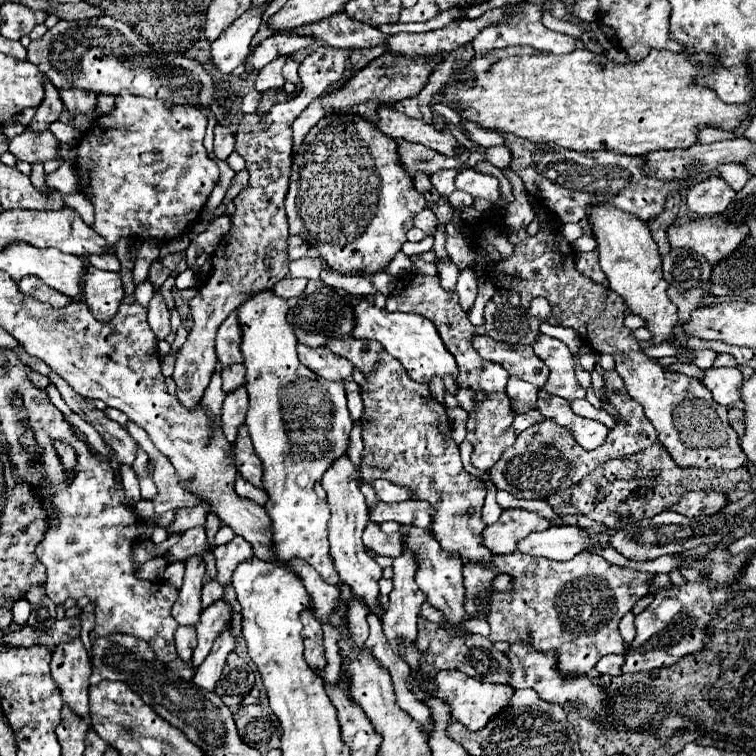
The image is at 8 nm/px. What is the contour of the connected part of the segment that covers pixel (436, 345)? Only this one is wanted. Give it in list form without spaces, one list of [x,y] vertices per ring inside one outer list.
[[[354,299],[352,307],[354,307],[352,335],[360,335],[360,337],[378,341],[392,357],[396,357],[402,363],[402,367],[406,369],[410,379],[414,379],[418,383],[430,383],[430,379],[434,375],[440,375],[440,377],[446,377],[446,375],[456,377],[458,375],[458,367],[456,367],[452,353],[444,347],[436,327],[422,315],[390,313],[386,309],[378,309],[374,303],[370,303],[366,299]]]

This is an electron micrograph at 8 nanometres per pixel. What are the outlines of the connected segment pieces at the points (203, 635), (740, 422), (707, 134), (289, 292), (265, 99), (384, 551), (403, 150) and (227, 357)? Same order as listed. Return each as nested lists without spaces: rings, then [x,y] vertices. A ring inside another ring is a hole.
[[[220,599],[200,615],[200,621],[196,623],[198,645],[192,655],[194,669],[198,669],[200,663],[206,659],[206,655],[210,653],[216,635],[220,635],[220,631],[230,623],[230,613],[232,613],[230,605],[224,599]]]
[[[730,409],[728,411],[728,421],[738,435],[744,435],[744,413],[742,413],[742,409]]]
[[[707,127],[698,134],[698,142],[704,144],[710,144],[717,141],[724,141],[735,138],[732,132],[724,131],[722,129]]]
[[[286,277],[286,279],[278,281],[278,283],[272,287],[272,291],[274,291],[276,295],[280,295],[280,297],[290,299],[290,297],[298,297],[298,295],[306,289],[306,283],[308,283],[308,279],[292,279],[292,277]]]
[[[268,89],[262,93],[262,99],[260,99],[260,105],[256,109],[256,113],[268,113],[272,109],[272,105],[276,103],[282,103],[282,101],[288,101],[296,97],[296,93],[284,93],[284,89]]]
[[[368,523],[366,531],[364,531],[364,545],[374,551],[376,555],[384,555],[384,557],[392,557],[396,559],[398,555],[402,555],[402,535],[398,533],[382,533],[380,531],[380,524]]]
[[[398,141],[398,153],[402,159],[402,165],[408,175],[414,175],[416,171],[424,171],[428,175],[440,171],[440,169],[456,169],[462,167],[462,159],[440,155],[432,149],[420,147],[418,143],[404,143]]]
[[[236,311],[220,325],[220,331],[216,335],[216,355],[218,361],[228,367],[232,363],[242,363],[242,355],[240,355],[240,323],[236,319]]]

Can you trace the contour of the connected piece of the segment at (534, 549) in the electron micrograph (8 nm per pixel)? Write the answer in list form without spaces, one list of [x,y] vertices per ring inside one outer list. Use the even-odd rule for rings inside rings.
[[[552,525],[540,533],[532,533],[520,539],[518,543],[518,549],[522,553],[554,561],[574,559],[582,551],[594,547],[600,547],[600,543],[592,539],[586,531],[582,531],[580,527],[564,527],[564,525]]]

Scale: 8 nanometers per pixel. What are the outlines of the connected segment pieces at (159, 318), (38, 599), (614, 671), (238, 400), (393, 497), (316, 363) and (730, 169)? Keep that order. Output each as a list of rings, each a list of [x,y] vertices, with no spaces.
[[[160,291],[154,293],[154,299],[150,301],[148,309],[150,309],[150,313],[148,313],[148,323],[150,323],[150,329],[154,331],[156,339],[158,339],[158,341],[166,339],[166,335],[170,333],[170,313],[168,313],[168,309],[166,309],[166,305],[164,305],[164,299],[162,299]]]
[[[34,585],[26,593],[26,601],[32,605],[28,625],[36,629],[48,629],[56,621],[56,605],[52,599],[48,599],[44,585]]]
[[[604,655],[604,659],[596,663],[596,671],[606,675],[622,675],[620,671],[622,663],[624,663],[624,655]]]
[[[246,387],[236,389],[232,395],[226,395],[226,401],[222,407],[222,423],[224,423],[222,431],[224,431],[224,437],[228,439],[230,445],[234,445],[238,429],[240,429],[240,425],[244,425],[246,409],[248,409]]]
[[[382,479],[372,481],[372,487],[374,487],[378,501],[406,501],[406,499],[410,499],[408,489],[396,487],[394,483],[388,483],[388,481],[382,481]]]
[[[298,343],[298,357],[302,365],[312,369],[316,375],[328,379],[328,381],[344,381],[352,379],[352,363],[348,359],[328,351],[328,347],[308,347],[304,343]]]
[[[722,164],[720,165],[720,169],[717,170],[719,171],[721,177],[726,180],[726,182],[736,192],[740,191],[750,178],[750,175],[746,169],[744,169],[742,164]]]

